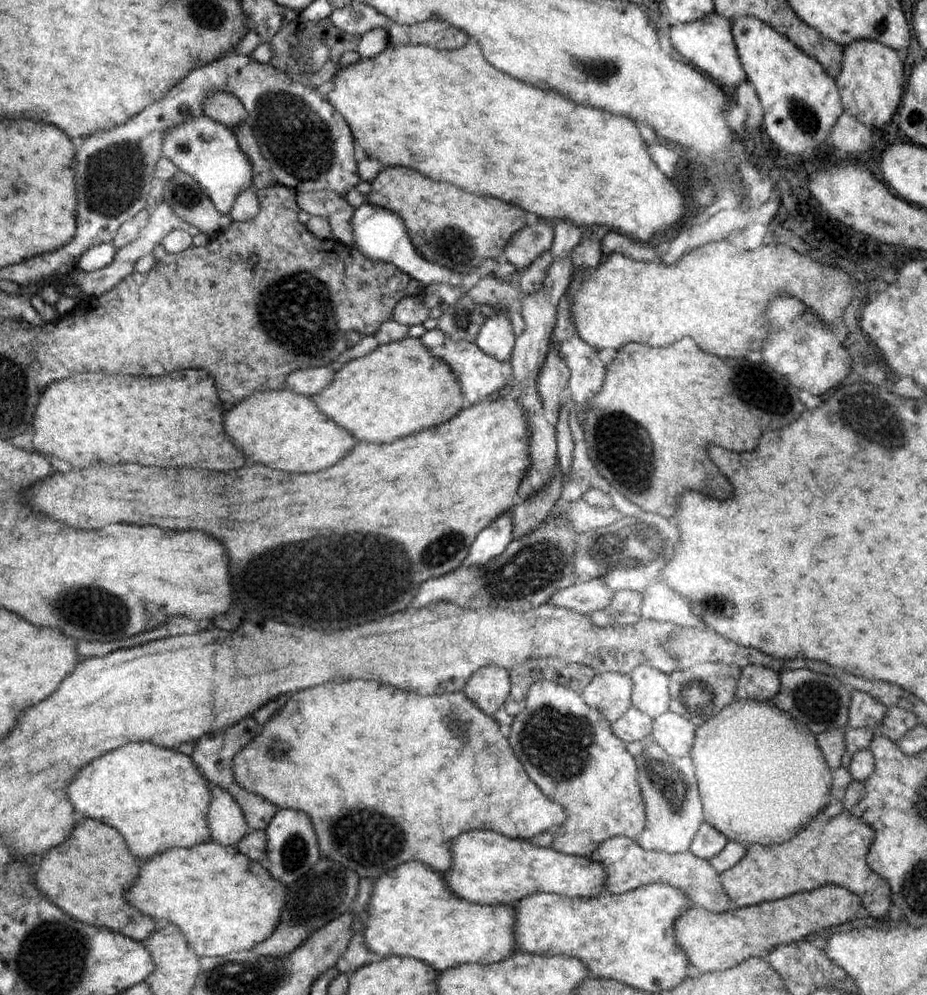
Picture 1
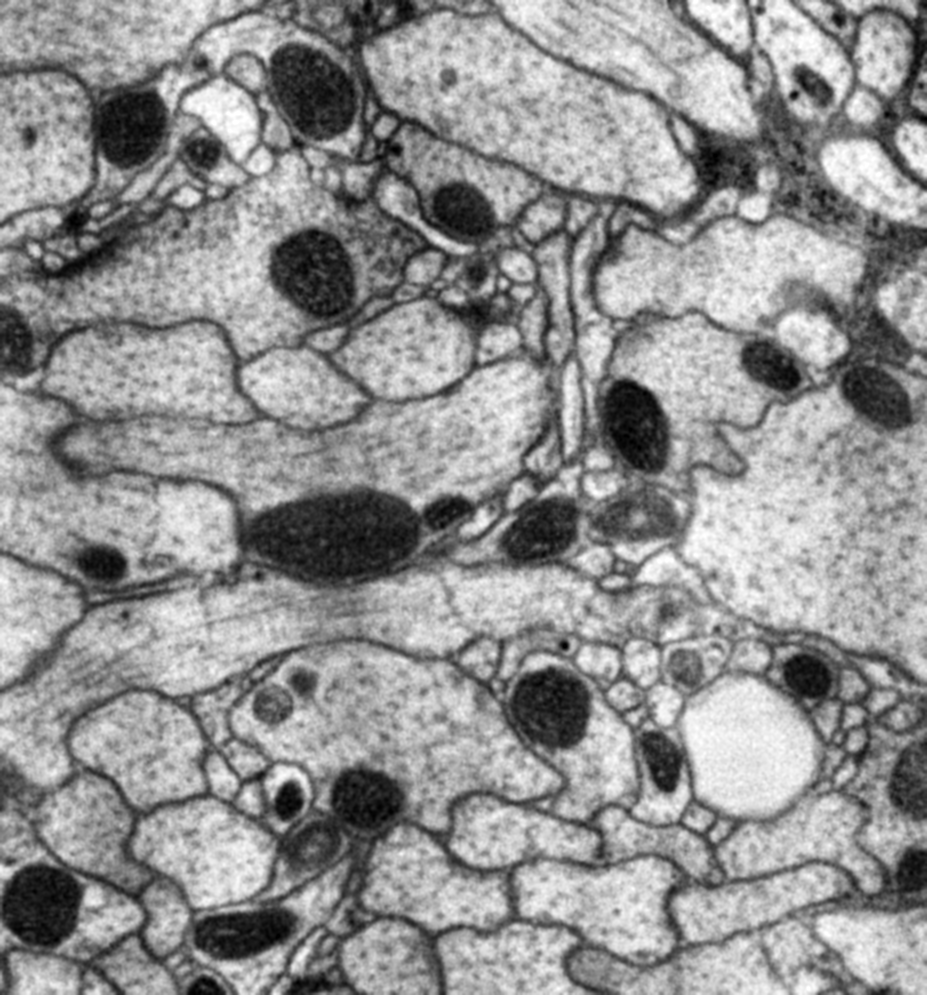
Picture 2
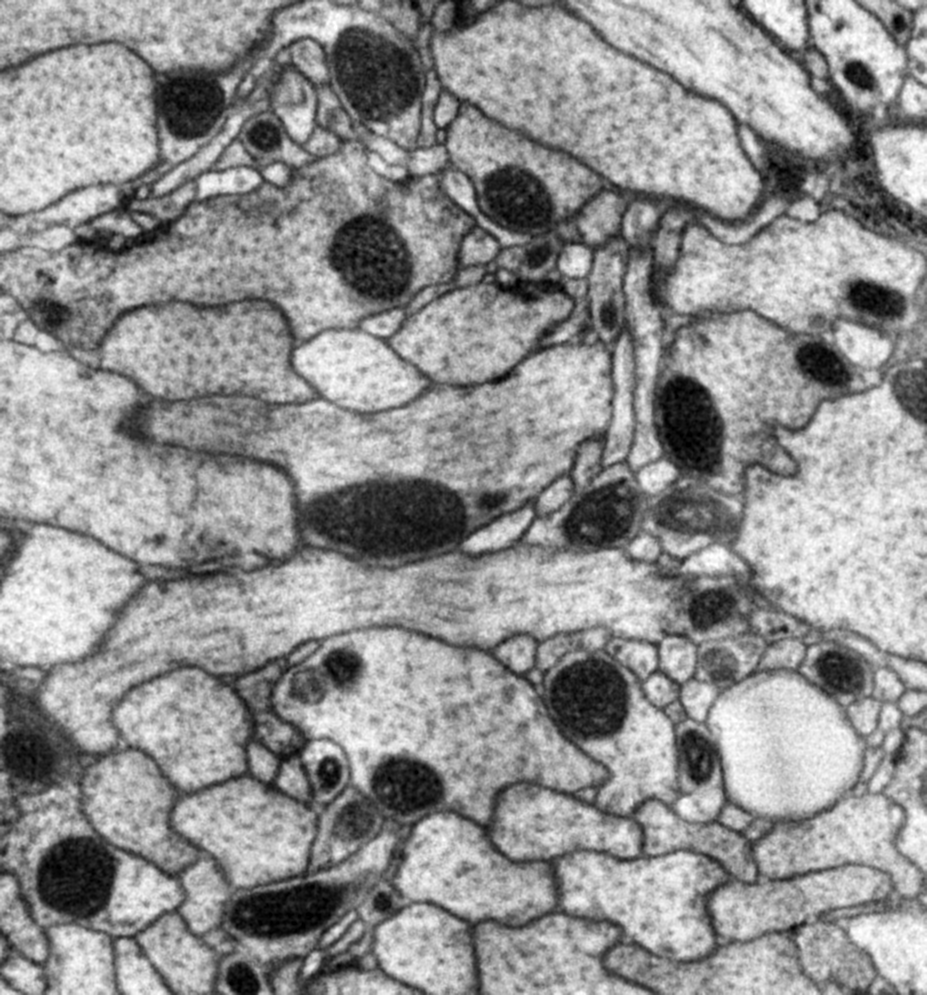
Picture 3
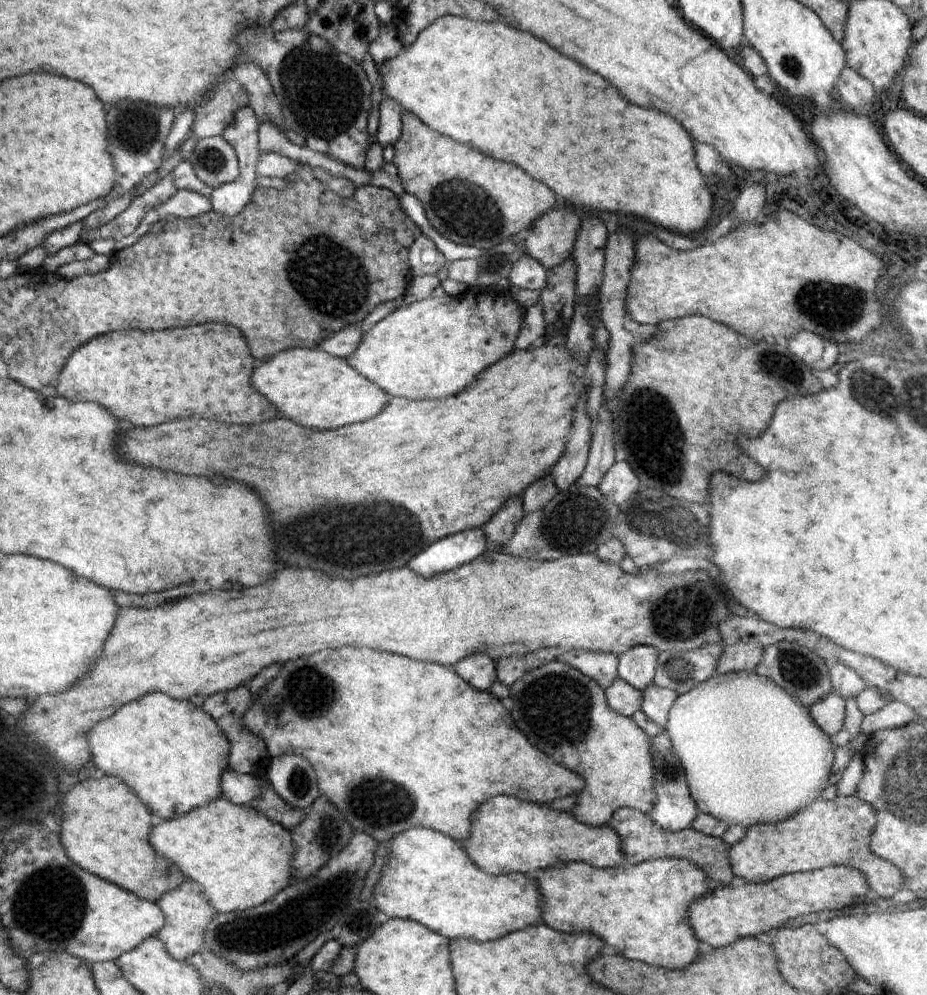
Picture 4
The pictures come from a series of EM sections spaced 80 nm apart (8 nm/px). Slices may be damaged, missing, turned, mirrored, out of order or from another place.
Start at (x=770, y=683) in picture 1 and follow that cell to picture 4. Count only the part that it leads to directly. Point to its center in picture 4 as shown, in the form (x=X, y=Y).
(x=737, y=658)

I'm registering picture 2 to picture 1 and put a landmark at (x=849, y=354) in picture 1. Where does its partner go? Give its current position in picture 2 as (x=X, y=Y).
(x=855, y=331)

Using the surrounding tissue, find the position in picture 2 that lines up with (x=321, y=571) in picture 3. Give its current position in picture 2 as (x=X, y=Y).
(x=280, y=590)

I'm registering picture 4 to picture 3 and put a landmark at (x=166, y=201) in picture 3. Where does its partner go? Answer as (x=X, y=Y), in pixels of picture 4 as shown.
(x=112, y=225)

